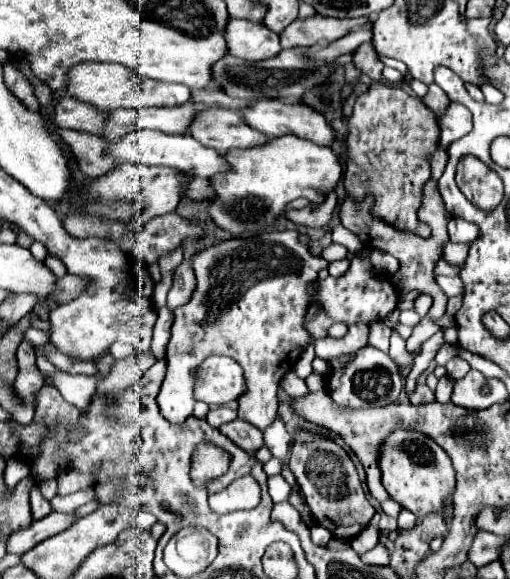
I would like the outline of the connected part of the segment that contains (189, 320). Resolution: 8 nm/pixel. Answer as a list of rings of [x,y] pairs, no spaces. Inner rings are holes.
[[[271,230],[251,238],[231,238],[209,246],[193,256],[193,270],[197,278],[191,300],[175,310],[173,336],[167,346],[167,376],[161,384],[157,404],[171,424],[183,424],[195,408],[193,386],[195,368],[213,354],[231,356],[237,360],[247,378],[247,394],[239,398],[239,418],[245,418],[259,430],[265,430],[277,418],[277,390],[281,378],[295,366],[301,352],[313,344],[311,334],[305,330],[305,314],[315,300],[313,282],[317,272],[327,268],[327,260],[313,256],[297,242],[297,230]]]

